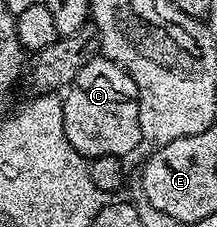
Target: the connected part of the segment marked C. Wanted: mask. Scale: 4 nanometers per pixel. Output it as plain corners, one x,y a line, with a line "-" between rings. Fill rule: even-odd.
96,55
77,71
63,98
63,122
69,143
82,157
101,155
126,158
143,141
139,118
137,83
123,68
108,57

